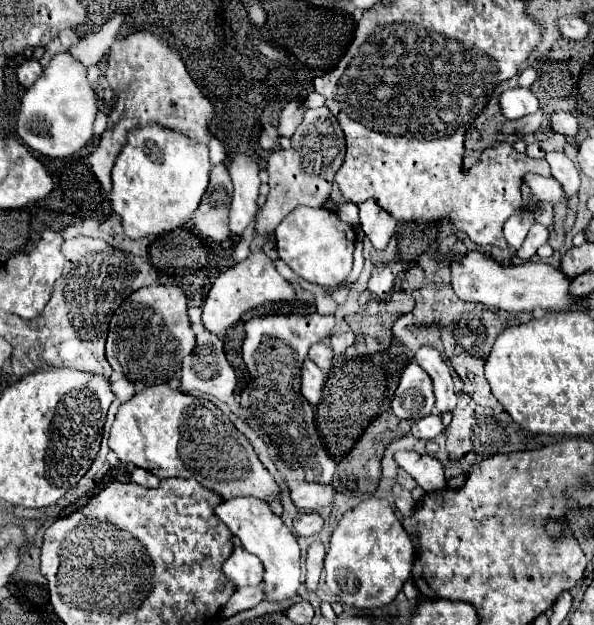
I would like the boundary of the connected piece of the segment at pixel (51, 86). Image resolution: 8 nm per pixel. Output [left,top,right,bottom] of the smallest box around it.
[17,53,97,157]

